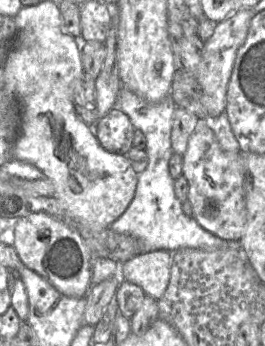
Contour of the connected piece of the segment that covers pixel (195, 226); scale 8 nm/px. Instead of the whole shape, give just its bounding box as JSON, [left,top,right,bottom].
[109,86,242,253]

